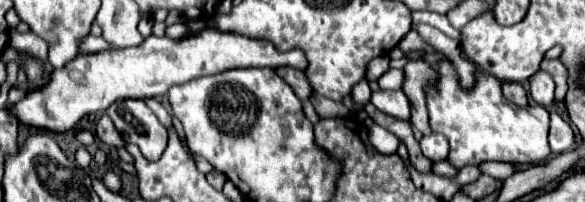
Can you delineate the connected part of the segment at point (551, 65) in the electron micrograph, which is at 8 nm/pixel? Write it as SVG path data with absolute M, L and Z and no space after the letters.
M543 59L541 71L547 71L547 73L553 75L553 79L557 83L555 99L561 101L565 97L565 91L567 91L567 71L565 71L565 65L561 63L561 59Z

